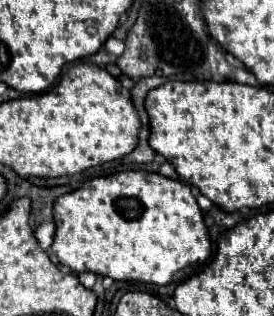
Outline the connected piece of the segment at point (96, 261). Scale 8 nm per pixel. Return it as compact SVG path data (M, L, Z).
M120 171L114 175L86 181L80 189L66 193L54 203L56 235L52 249L58 261L74 273L96 273L116 281L144 281L168 285L172 275L192 263L206 263L212 255L212 241L196 197L182 181L148 171Z

